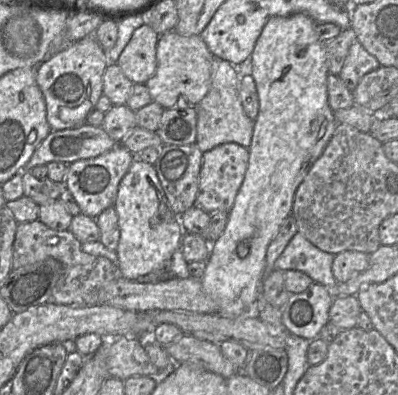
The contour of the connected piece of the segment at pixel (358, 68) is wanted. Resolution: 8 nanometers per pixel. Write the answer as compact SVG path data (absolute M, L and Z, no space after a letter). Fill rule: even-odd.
M356 40L350 47L338 76L347 88L353 91L362 77L380 67L378 60Z

